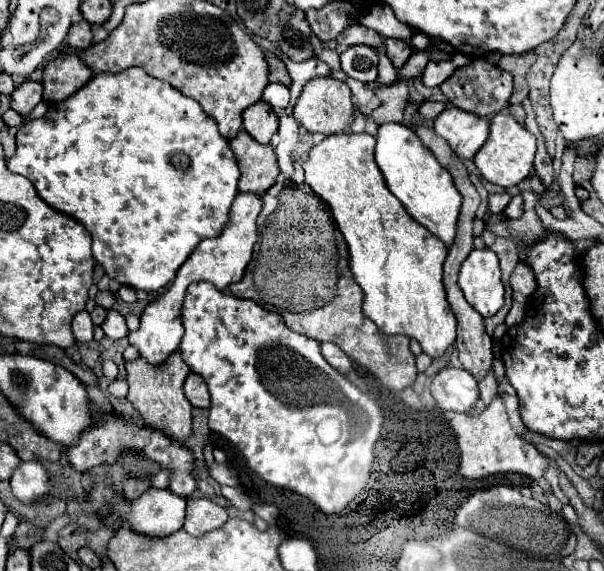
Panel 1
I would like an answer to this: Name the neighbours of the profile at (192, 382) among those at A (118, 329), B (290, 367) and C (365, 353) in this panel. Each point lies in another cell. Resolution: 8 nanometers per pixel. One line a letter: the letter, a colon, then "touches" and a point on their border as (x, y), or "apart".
A: apart
B: touches (205, 384)
C: apart

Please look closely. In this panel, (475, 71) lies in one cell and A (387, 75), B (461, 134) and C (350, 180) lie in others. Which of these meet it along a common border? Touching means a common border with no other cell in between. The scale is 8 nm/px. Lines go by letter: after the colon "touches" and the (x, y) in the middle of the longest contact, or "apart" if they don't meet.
A: apart
B: touches (468, 111)
C: apart

